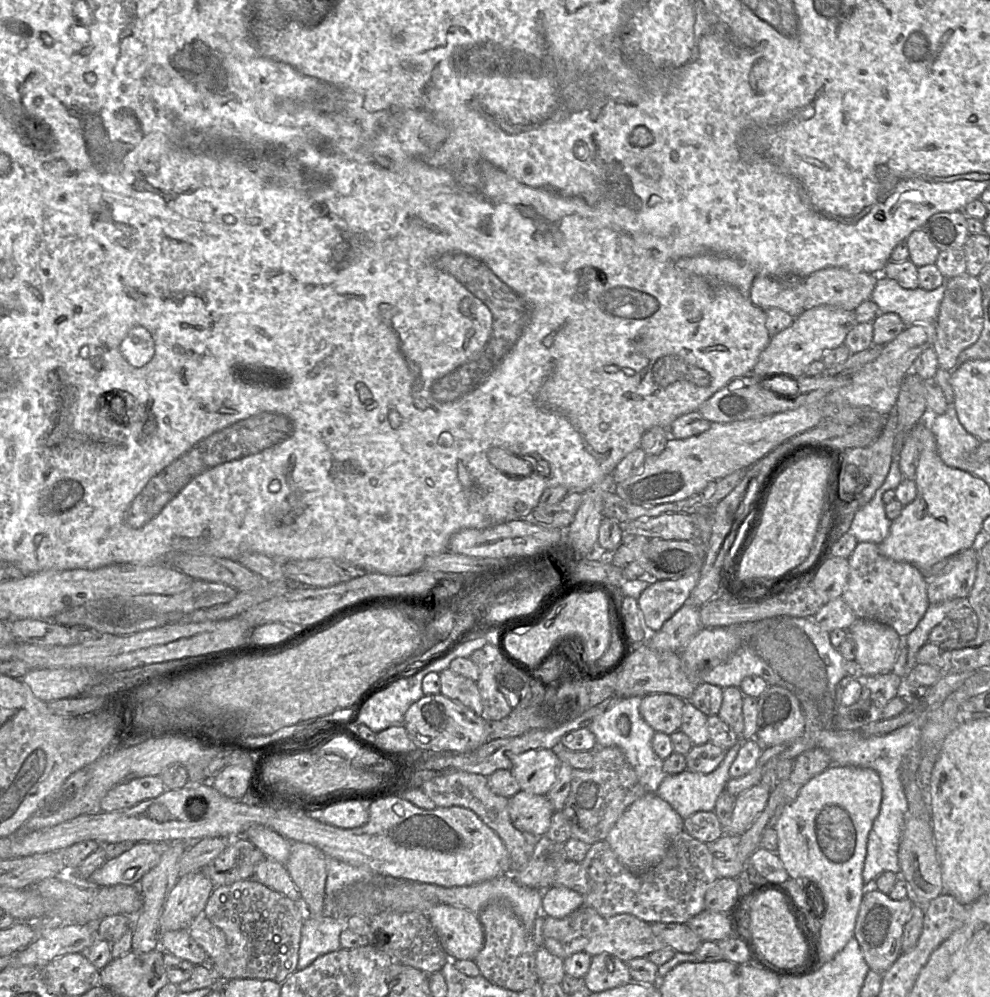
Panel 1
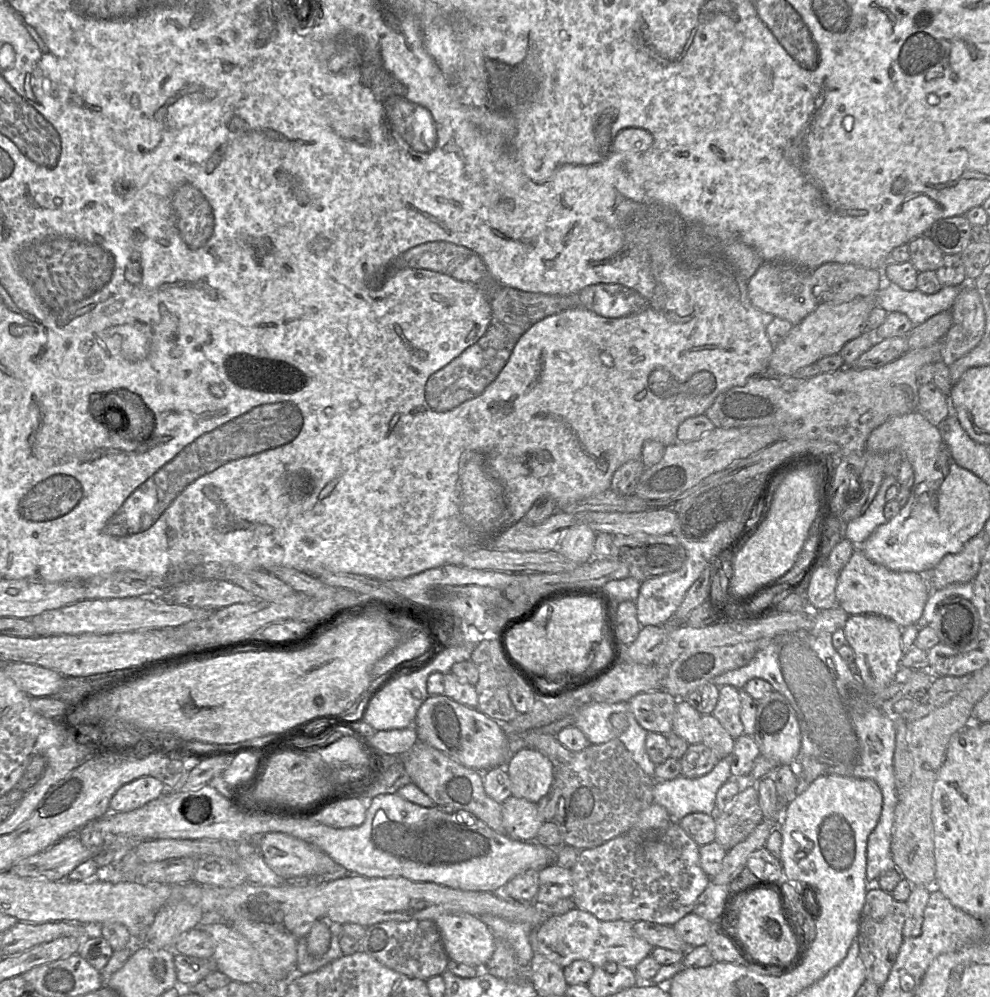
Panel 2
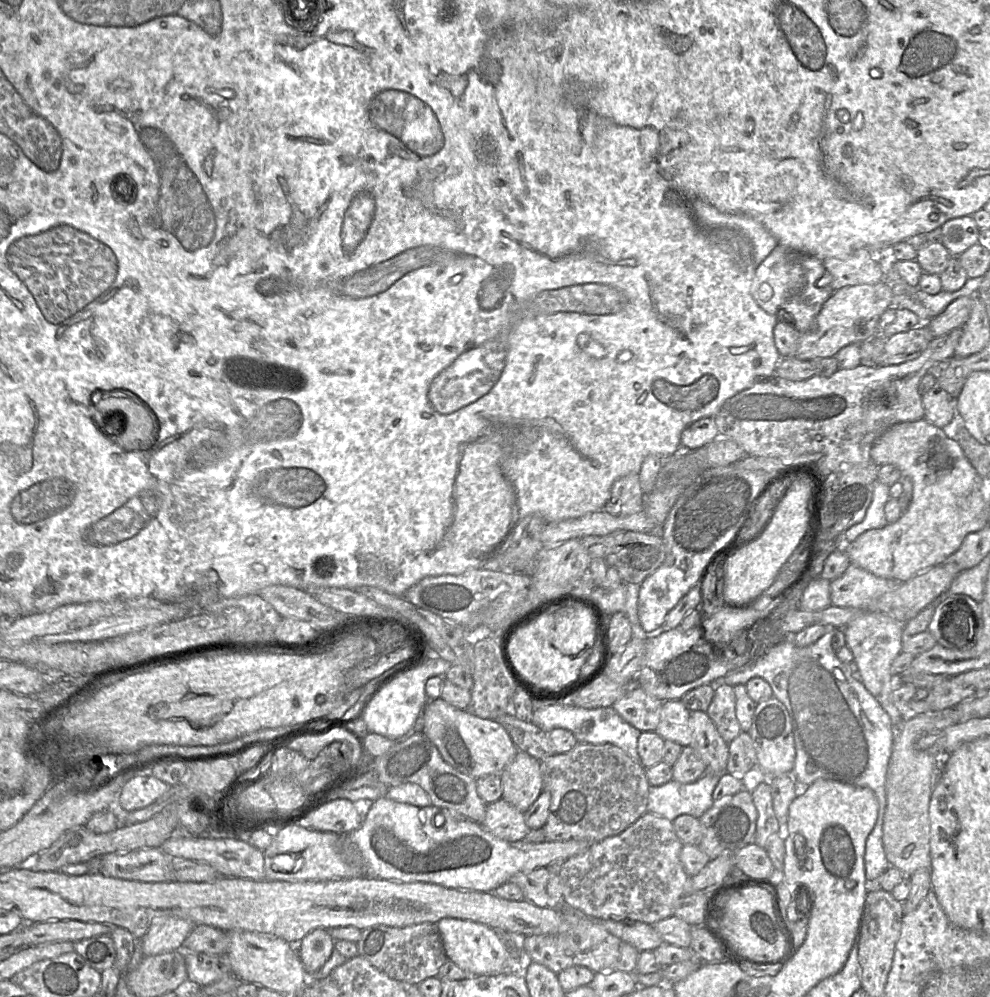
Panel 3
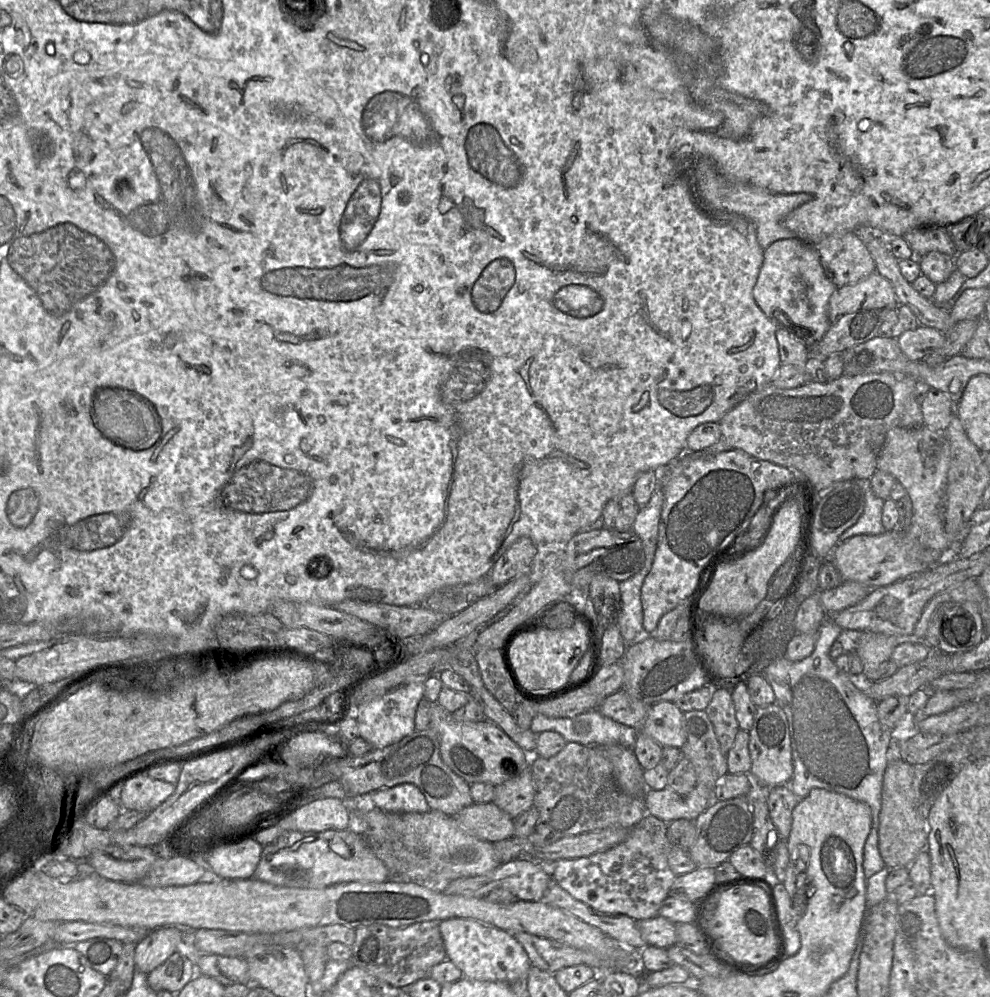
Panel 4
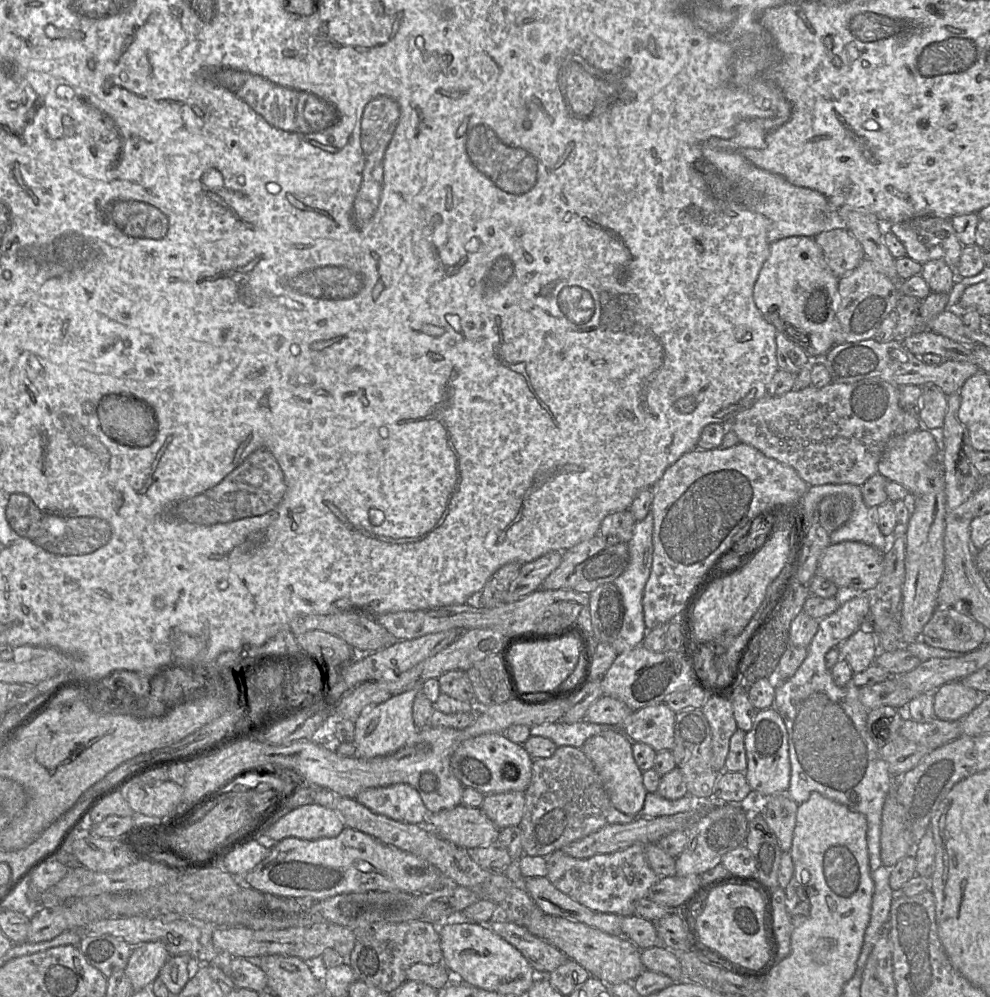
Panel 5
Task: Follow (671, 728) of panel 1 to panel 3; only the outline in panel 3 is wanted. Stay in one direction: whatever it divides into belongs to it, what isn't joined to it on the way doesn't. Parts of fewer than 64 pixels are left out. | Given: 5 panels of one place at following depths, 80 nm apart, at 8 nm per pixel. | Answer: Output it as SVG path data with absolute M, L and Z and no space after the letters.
M636 687L624 694L612 707L638 730L655 731L660 722L662 704L662 700Z

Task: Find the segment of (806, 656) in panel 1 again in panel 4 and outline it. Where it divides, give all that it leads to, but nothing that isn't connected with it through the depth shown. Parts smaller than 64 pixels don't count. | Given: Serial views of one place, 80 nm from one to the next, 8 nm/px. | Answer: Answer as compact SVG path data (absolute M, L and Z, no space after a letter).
M827 617L809 656L797 662L782 657L760 675L772 686L775 702L788 719L793 759L789 786L793 793L803 799L813 788L822 788L864 802L871 809L872 827L863 856L868 912L891 896L885 886L890 869L879 851L879 826L884 773L893 759L893 731L880 723L877 702L862 690L862 675L840 672L831 659L830 648L842 630Z

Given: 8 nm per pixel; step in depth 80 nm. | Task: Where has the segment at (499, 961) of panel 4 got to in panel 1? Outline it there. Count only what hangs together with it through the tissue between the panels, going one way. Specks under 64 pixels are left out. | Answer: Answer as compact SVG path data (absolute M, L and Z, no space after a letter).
M444 903L432 906L426 915L451 960L475 960L485 939L478 915L463 907Z

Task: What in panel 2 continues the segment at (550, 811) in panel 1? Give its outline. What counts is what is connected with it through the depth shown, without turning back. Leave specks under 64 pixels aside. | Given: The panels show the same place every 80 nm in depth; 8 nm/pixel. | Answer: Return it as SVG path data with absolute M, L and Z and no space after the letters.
M510 796L503 803L502 820L506 835L521 841L534 841L544 821L537 803Z

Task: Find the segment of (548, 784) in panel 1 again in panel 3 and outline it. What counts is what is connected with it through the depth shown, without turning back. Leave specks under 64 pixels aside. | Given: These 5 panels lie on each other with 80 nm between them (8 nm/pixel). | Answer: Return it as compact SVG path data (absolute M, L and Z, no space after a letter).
M518 751L501 772L502 799L526 812L543 792L540 760Z

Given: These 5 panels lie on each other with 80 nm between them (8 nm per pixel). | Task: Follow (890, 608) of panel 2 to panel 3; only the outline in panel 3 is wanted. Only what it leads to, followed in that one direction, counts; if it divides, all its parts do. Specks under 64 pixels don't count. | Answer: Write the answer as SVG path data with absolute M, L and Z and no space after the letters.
M854 564L844 574L831 581L830 598L833 606L866 610L868 605L903 581L878 577Z

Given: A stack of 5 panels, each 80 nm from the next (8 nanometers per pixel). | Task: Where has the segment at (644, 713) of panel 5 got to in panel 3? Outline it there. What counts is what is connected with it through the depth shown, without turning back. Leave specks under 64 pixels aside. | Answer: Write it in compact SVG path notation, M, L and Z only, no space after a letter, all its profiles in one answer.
M681 700L663 701L660 722L655 729L664 740L678 743L684 748L692 741L692 731L689 726L690 710Z

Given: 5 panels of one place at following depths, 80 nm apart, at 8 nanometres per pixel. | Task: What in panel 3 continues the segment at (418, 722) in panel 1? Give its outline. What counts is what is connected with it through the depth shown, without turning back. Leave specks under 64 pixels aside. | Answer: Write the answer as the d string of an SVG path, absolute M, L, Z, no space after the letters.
M442 698L429 700L425 705L423 733L436 745L445 762L476 780L501 774L519 751L506 729L497 721L479 718Z

